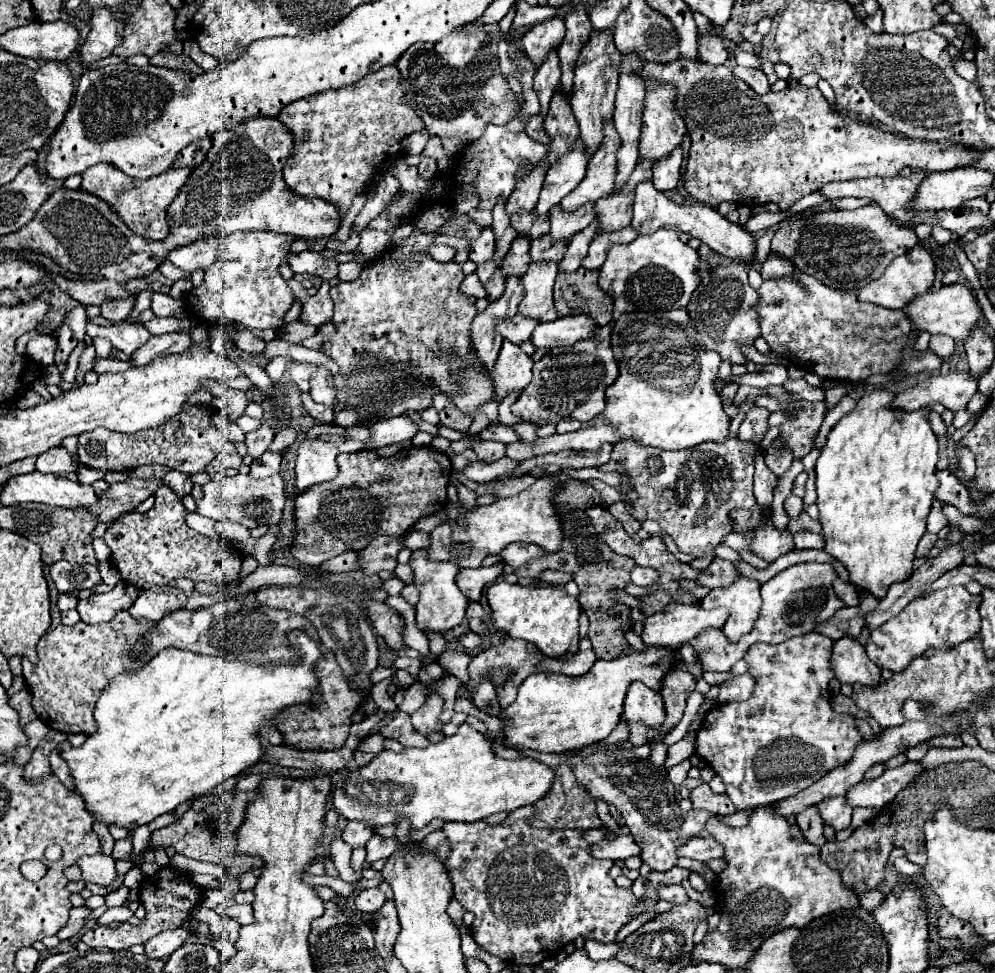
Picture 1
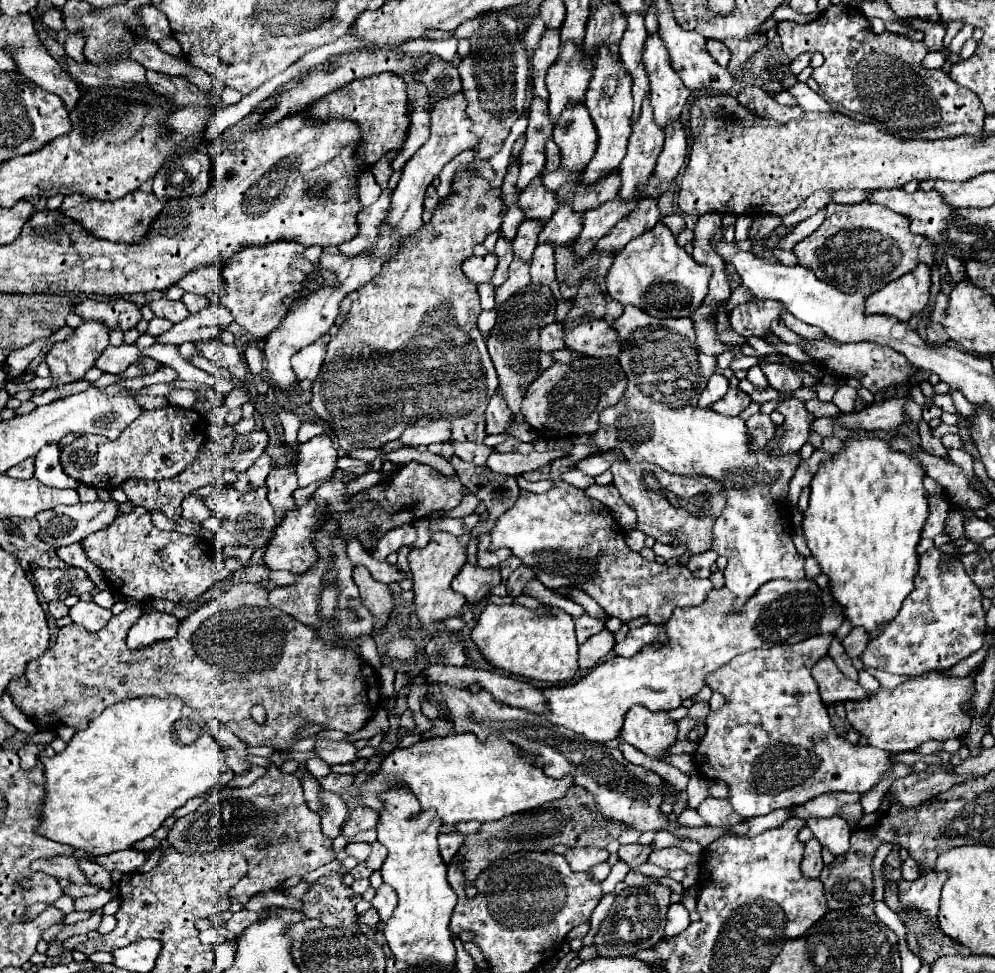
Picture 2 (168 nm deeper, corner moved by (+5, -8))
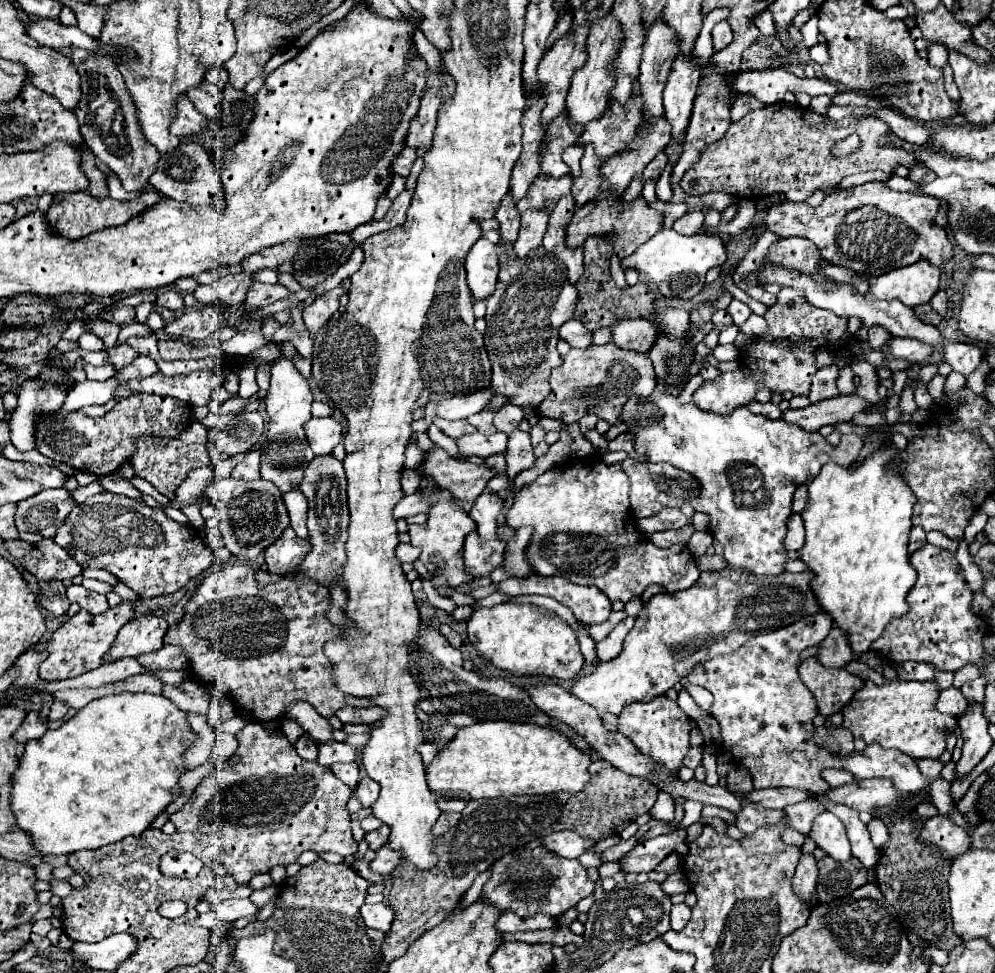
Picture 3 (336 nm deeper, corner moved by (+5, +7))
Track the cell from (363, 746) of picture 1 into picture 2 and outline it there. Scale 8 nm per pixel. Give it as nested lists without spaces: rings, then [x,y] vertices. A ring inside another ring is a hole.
[[[317,740],[315,748],[319,750],[319,758],[327,764],[343,764],[357,760],[357,748],[349,742],[331,742],[331,740]]]

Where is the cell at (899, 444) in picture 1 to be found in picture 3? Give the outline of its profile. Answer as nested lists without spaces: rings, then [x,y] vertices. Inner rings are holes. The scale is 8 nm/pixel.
[[[881,447],[855,471],[843,469],[837,463],[823,465],[821,473],[809,485],[807,507],[801,513],[805,521],[805,545],[799,549],[799,559],[807,563],[809,571],[815,575],[809,585],[817,597],[819,609],[833,619],[835,627],[847,633],[851,651],[857,655],[869,651],[871,643],[883,633],[891,619],[909,611],[907,593],[917,581],[907,551],[915,495],[905,487],[903,477],[899,477],[895,469],[885,471],[885,465],[893,461],[899,461],[899,457],[891,449]]]

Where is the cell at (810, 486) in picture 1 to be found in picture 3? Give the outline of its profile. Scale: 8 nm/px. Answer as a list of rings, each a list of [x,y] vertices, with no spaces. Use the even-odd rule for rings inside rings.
[[[839,395],[833,399],[813,403],[805,409],[787,409],[783,413],[783,421],[799,425],[805,431],[819,431],[823,425],[837,425],[839,421],[851,421],[855,413],[871,407],[873,405],[861,399],[859,395]]]

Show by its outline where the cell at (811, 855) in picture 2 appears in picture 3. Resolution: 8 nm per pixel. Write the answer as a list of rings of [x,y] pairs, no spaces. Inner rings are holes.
[[[803,855],[793,875],[795,895],[801,897],[805,903],[809,903],[815,893],[815,885],[817,885],[817,861],[813,855]]]

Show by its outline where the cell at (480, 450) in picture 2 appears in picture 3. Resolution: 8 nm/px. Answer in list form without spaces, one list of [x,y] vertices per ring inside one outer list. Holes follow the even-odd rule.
[[[433,417],[433,423],[443,431],[447,433],[451,439],[459,439],[463,435],[469,435],[475,431],[473,425],[469,425],[467,421],[447,421],[447,419],[441,419],[441,417]]]

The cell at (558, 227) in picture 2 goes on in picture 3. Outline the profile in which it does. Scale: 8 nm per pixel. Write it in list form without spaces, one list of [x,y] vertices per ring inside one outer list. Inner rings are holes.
[[[587,145],[581,157],[581,177],[573,179],[573,187],[571,187],[571,193],[575,195],[575,201],[579,207],[583,207],[593,197],[597,197],[597,193],[601,191],[601,185],[603,185],[601,163],[603,159],[595,153],[595,147]]]

